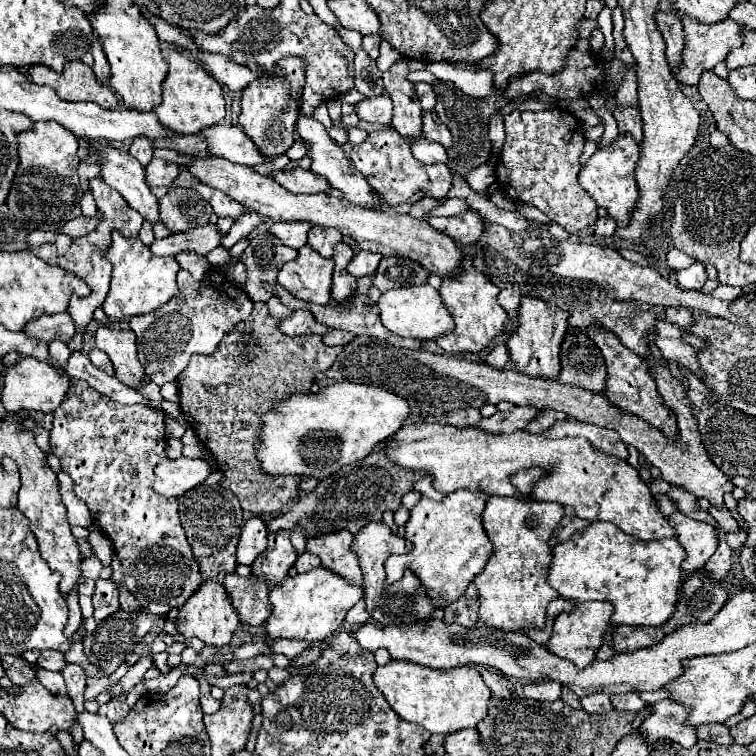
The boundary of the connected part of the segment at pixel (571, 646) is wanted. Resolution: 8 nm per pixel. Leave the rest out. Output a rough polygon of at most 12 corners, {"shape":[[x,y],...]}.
{"shape":[[580,602],[546,646],[586,668],[614,628],[610,602]]}

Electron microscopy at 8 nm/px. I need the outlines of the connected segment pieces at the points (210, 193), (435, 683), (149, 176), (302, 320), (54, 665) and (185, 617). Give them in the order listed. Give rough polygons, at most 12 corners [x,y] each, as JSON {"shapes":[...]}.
{"shapes":[[[202,182],[192,188],[210,202],[220,218],[234,220],[244,212],[228,194]],[[390,660],[374,684],[428,732],[474,728],[490,688],[474,666]],[[154,158],[146,166],[146,184],[170,186],[178,166]],[[296,310],[280,322],[288,336],[324,334],[320,324],[310,310]],[[58,650],[40,652],[36,664],[44,670],[62,670],[66,658]],[[202,578],[178,632],[218,648],[240,624],[218,578]]]}

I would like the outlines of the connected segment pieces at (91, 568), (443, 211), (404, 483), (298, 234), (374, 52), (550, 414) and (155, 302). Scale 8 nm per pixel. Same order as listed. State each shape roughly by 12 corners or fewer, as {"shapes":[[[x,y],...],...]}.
{"shapes":[[[96,556],[82,562],[84,578],[98,580],[102,562]],[[447,198],[430,216],[458,216],[469,209],[462,199]],[[376,446],[340,468],[270,532],[356,534],[396,512],[422,472],[398,468]],[[274,222],[270,234],[290,248],[302,248],[308,222]],[[364,36],[362,48],[378,60],[380,36]],[[542,410],[540,416],[528,424],[528,432],[544,434],[554,426],[562,414]],[[112,232],[102,304],[110,320],[148,314],[178,292],[176,258]]]}

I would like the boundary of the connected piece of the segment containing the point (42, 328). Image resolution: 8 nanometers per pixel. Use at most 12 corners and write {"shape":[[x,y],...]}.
{"shape":[[68,312],[30,320],[26,332],[68,342],[76,326]]}

